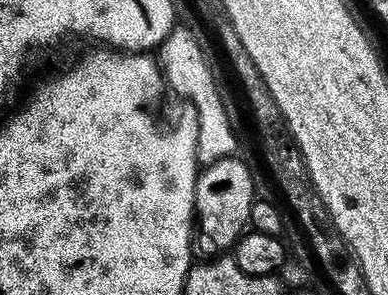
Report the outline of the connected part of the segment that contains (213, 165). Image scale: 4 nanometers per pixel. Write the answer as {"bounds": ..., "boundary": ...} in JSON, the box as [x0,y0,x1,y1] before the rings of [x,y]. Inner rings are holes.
{"bounds":[195,156,257,255],"boundary":[[[238,156],[223,157],[219,161],[210,162],[207,170],[200,172],[195,178],[195,215],[197,218],[197,229],[203,232],[203,241],[214,252],[219,255],[234,250],[239,236],[248,232],[251,224],[251,208],[255,205],[257,194],[255,194],[255,177],[251,169],[243,161],[238,161]]]}

